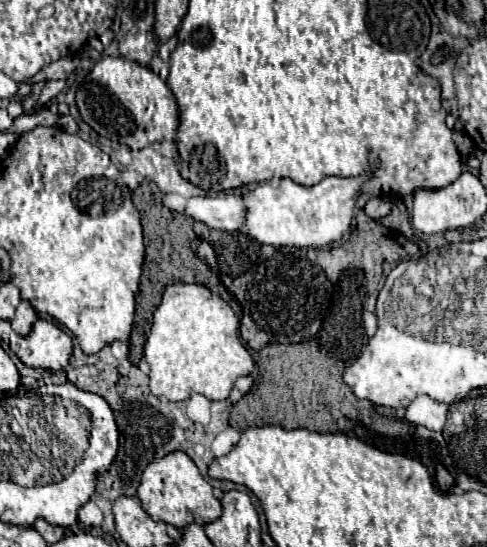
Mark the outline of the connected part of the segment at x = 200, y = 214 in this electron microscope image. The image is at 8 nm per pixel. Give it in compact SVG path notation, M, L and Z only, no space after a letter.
M218 192L206 198L190 198L186 214L194 220L204 222L210 228L236 232L244 228L246 206L240 196L234 192Z

